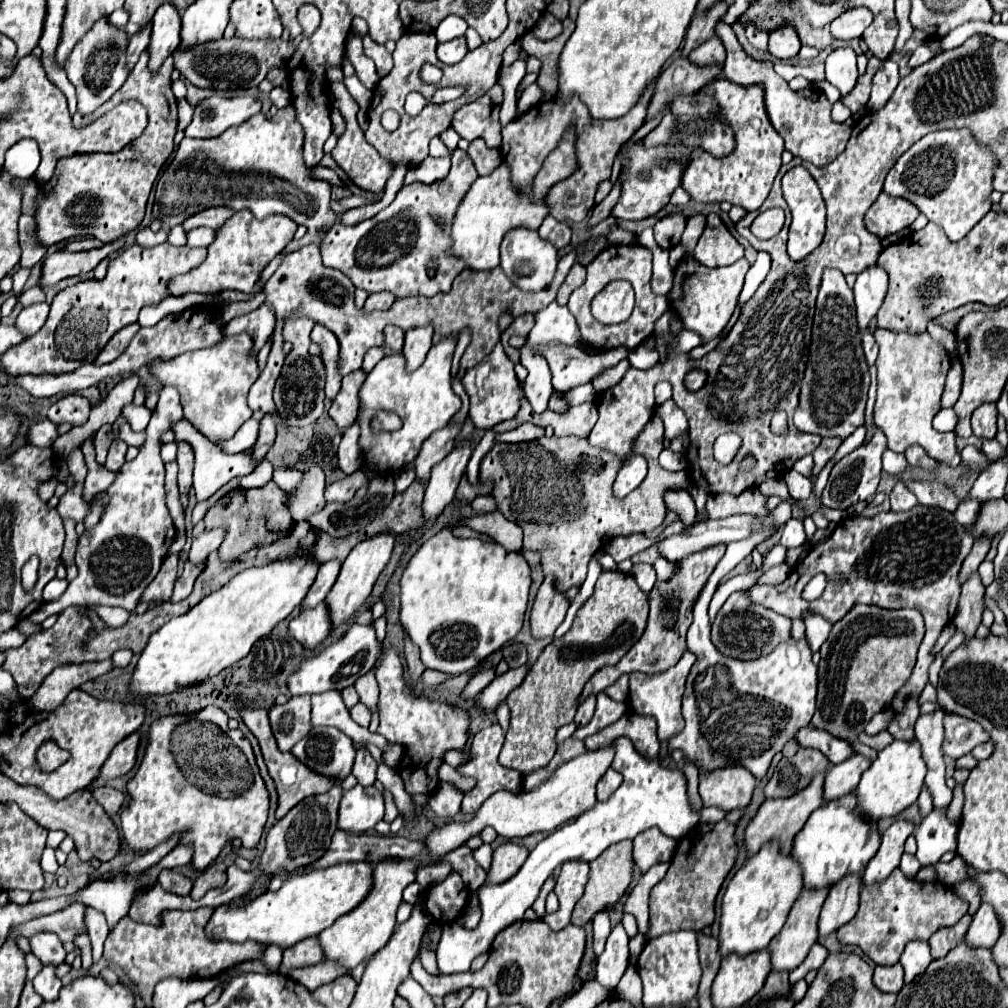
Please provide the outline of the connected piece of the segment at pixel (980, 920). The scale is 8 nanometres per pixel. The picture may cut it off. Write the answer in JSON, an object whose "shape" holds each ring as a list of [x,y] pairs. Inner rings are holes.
{"shape":[[[982,903],[966,933],[968,943],[972,943],[972,947],[988,947],[990,949],[998,941],[1000,933],[1002,933],[1002,923],[1000,923],[994,907],[990,903]]]}

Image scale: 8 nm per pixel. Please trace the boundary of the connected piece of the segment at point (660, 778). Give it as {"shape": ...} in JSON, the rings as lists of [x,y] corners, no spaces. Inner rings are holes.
{"shape":[[[616,739],[614,741],[616,755],[612,761],[612,769],[622,773],[624,781],[622,785],[610,795],[608,801],[596,803],[590,811],[582,813],[576,821],[566,823],[558,827],[552,835],[548,835],[544,841],[536,845],[534,851],[530,851],[526,863],[520,867],[520,871],[510,877],[508,881],[500,885],[484,885],[476,891],[480,907],[482,907],[482,919],[480,925],[472,931],[458,927],[458,923],[444,925],[444,933],[436,951],[438,957],[438,969],[444,975],[450,973],[462,973],[470,969],[470,961],[478,957],[480,953],[486,953],[494,941],[494,937],[506,929],[508,925],[520,921],[524,917],[524,911],[532,907],[536,901],[544,881],[552,875],[552,871],[566,863],[568,859],[574,861],[592,861],[596,859],[604,849],[608,849],[612,843],[618,843],[622,839],[634,839],[638,833],[650,827],[658,827],[664,835],[672,839],[684,837],[698,821],[700,811],[692,809],[688,799],[688,781],[682,773],[682,769],[670,769],[660,763],[660,759],[646,759],[642,757],[634,747],[630,739]]]}

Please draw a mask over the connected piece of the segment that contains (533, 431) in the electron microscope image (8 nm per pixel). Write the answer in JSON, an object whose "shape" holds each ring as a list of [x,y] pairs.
{"shape":[[[520,425],[516,427],[514,431],[508,431],[508,433],[500,433],[496,435],[496,441],[498,443],[522,443],[522,441],[534,441],[534,439],[540,439],[544,437],[544,429],[542,427],[536,427],[536,425]]]}

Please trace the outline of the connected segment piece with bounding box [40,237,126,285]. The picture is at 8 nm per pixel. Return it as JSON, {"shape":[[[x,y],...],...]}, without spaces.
{"shape":[[[124,237],[104,243],[98,249],[90,249],[90,251],[80,251],[80,253],[68,253],[68,251],[58,251],[52,253],[44,259],[44,267],[42,267],[42,279],[40,285],[54,285],[66,277],[74,277],[74,275],[82,275],[92,271],[102,259],[114,255],[116,251],[120,251],[124,247]]]}

